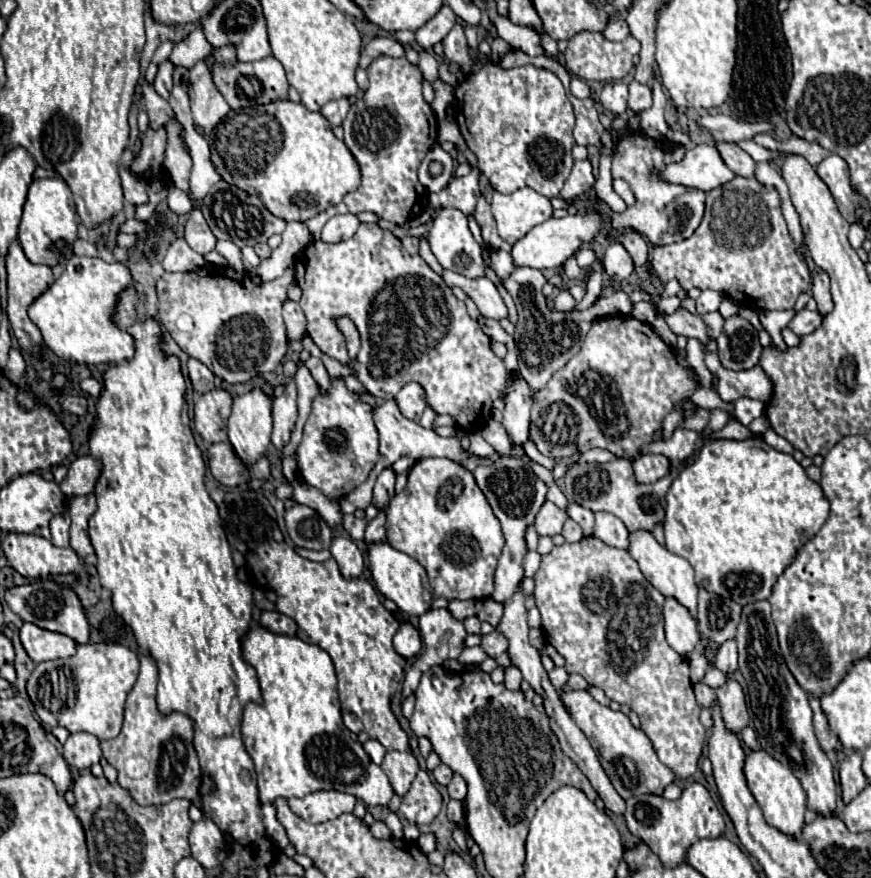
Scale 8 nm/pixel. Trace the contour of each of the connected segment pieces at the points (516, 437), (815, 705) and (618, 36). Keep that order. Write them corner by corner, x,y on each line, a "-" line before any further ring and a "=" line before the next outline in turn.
517,377
509,379
507,383
507,405
503,411
503,427
509,433
509,439
515,445
525,445
529,437
529,425
531,425
531,405
533,405
533,395
531,389
527,389
527,383
=
809,695
809,705
813,709
813,723
815,723
815,735
823,751
831,751
837,747
837,737
831,737
831,729
827,729
827,717
823,717
823,711
819,709
819,699
815,695
=
615,19
607,25
607,29
603,31
603,35
609,39
609,41
623,41
627,35
629,35
629,27
623,19

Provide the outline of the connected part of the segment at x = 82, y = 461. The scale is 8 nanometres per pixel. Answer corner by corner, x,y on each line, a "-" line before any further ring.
83,455
77,457
71,467
67,477
61,481
61,489
67,497
75,497
75,495
89,495
95,489
95,483
101,475
101,461
91,457
91,455

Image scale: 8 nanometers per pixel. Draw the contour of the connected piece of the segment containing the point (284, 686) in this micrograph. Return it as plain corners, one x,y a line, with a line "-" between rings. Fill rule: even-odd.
253,627
243,639
243,659
255,667
263,703
249,703
243,711
243,743
255,763
259,777
259,797
269,803
277,797
303,797
313,791
345,791
355,795
369,807
385,807
393,797
387,775
363,751
357,735
351,733
341,721
341,703
337,695
337,677
331,657
319,647
301,641
299,637
275,635
263,627

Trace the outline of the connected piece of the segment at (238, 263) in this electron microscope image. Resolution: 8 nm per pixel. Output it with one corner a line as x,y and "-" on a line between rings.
217,241
215,251
227,259
229,267
233,267
233,269
239,271
239,273
245,271
245,267
243,267
243,259
241,259
241,249
239,249
233,241

